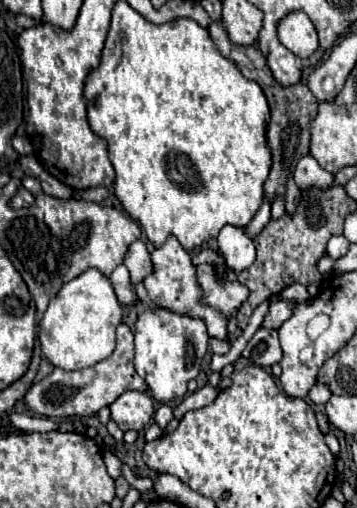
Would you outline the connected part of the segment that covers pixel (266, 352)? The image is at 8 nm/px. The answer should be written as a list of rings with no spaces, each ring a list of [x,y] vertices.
[[[260,328],[250,342],[246,344],[242,356],[246,360],[250,360],[254,366],[262,366],[262,368],[270,368],[274,364],[280,362],[282,358],[282,348],[278,342],[278,332],[276,330],[266,330]]]

